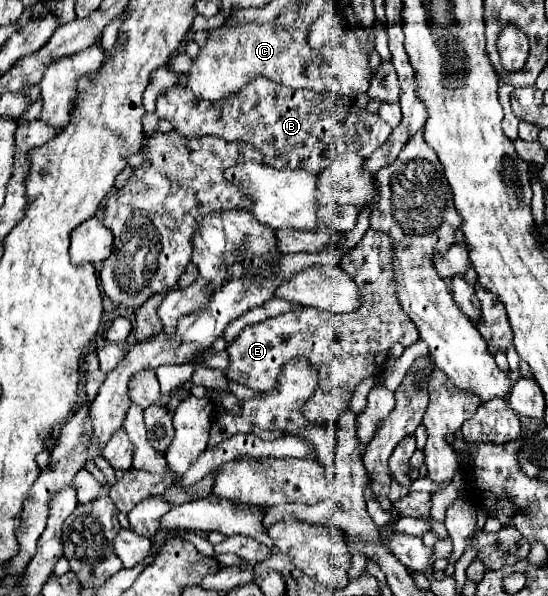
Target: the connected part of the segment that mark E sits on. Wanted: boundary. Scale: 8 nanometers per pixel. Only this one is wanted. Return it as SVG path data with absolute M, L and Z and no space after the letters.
M369 228L353 252L341 260L341 268L345 268L359 288L361 306L351 314L329 314L305 308L243 328L243 332L227 344L229 368L225 376L255 392L273 392L277 390L279 370L289 364L289 358L303 358L317 370L319 380L317 390L303 404L301 412L311 424L325 428L337 426L341 412L349 406L347 400L353 396L355 386L369 376L381 378L379 374L385 372L391 344L399 342L411 346L419 340L417 328L413 328L413 322L397 304L391 258L389 236Z

